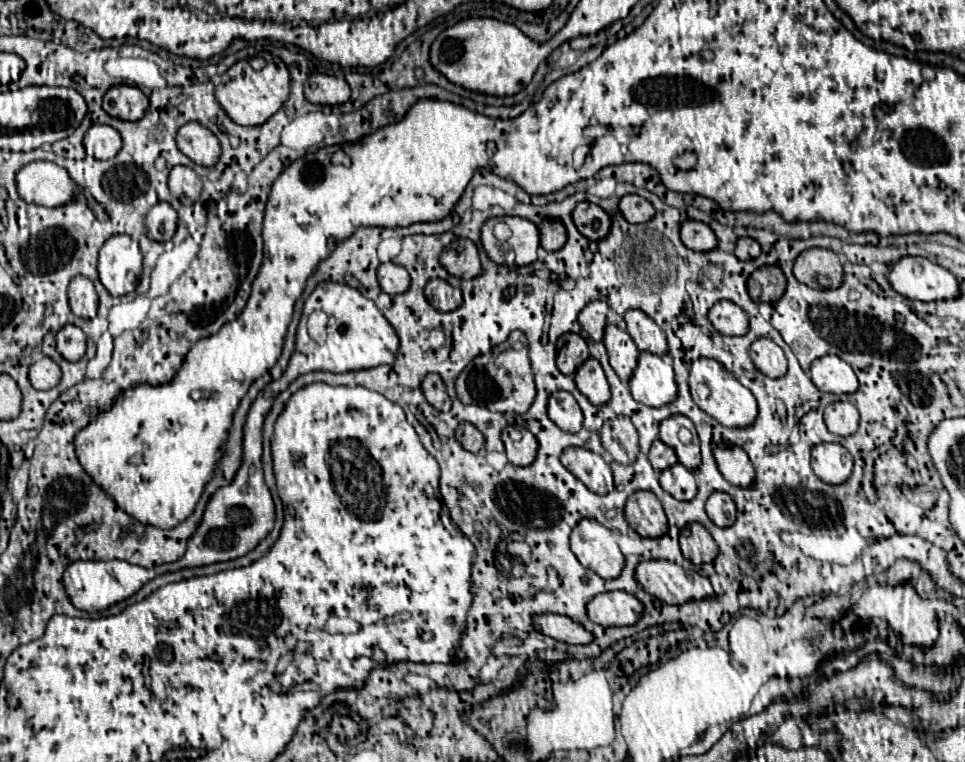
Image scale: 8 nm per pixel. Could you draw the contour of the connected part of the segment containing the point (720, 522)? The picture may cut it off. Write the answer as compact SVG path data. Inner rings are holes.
M713 492L713 496L709 496L709 500L705 504L705 510L707 510L707 516L721 528L733 526L733 522L735 522L737 508L735 508L731 496L725 492Z

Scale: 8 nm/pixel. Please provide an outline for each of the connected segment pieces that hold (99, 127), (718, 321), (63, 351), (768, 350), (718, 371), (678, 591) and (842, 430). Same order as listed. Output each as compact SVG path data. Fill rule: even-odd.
M95 124L85 134L85 150L93 154L97 160L111 160L123 146L121 134L105 124Z
M721 300L709 310L709 320L721 334L729 336L743 336L749 332L749 316L747 312L733 304L731 300Z
M67 324L57 332L57 350L69 362L77 362L85 356L85 342L87 336L83 334L81 328L73 324Z
M755 340L751 344L751 360L769 378L781 378L787 372L787 358L773 340Z
M699 358L691 364L691 376L689 376L689 386L691 386L691 396L695 400L695 404L705 410L709 416L713 416L719 424L727 426L727 428L749 428L755 418L757 418L757 400L751 394L751 390L747 390L745 386L739 384L739 380L725 370L723 364L709 360L709 358Z
M669 560L641 562L637 566L637 582L645 592L675 606L709 596L703 588L703 576Z
M833 402L825 408L825 424L831 434L851 436L859 426L859 412L851 402Z

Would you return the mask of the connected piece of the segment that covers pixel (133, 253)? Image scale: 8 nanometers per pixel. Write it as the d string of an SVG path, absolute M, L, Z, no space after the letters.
M111 236L99 252L99 278L113 298L121 298L137 288L141 278L143 254L139 244L125 236Z

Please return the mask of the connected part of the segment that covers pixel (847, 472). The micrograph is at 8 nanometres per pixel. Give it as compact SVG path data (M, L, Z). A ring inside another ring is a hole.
M819 444L811 450L813 472L827 484L843 484L853 472L853 456L841 444Z

